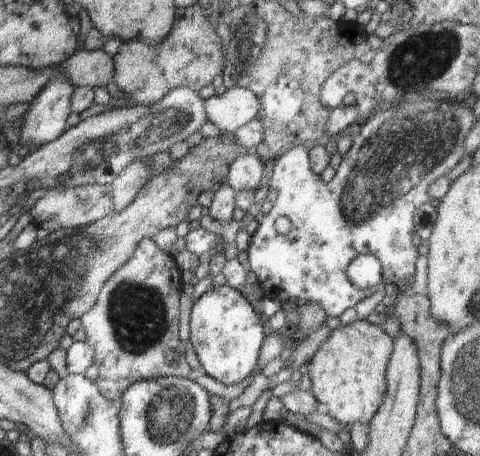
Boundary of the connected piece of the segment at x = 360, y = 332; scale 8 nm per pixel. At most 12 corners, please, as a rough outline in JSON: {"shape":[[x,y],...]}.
{"shape":[[357,320],[308,362],[312,395],[345,426],[387,395],[392,338]]}

